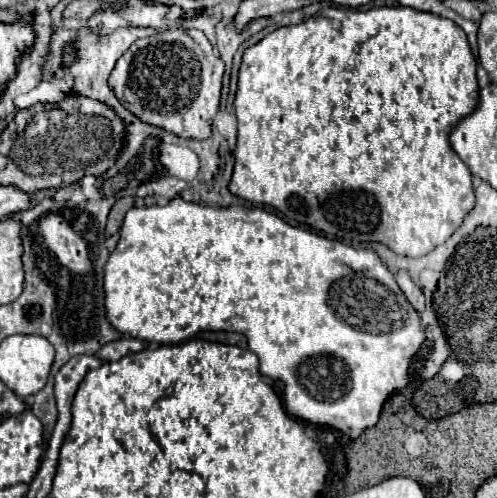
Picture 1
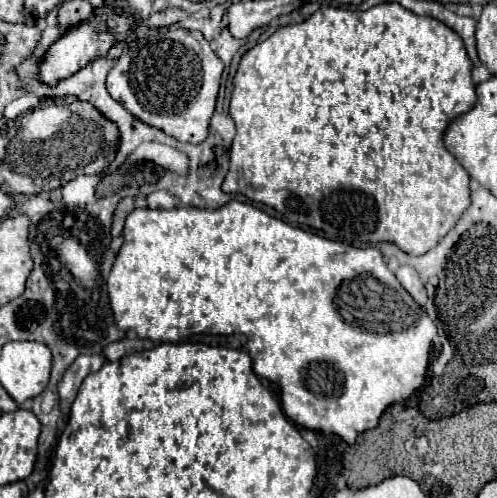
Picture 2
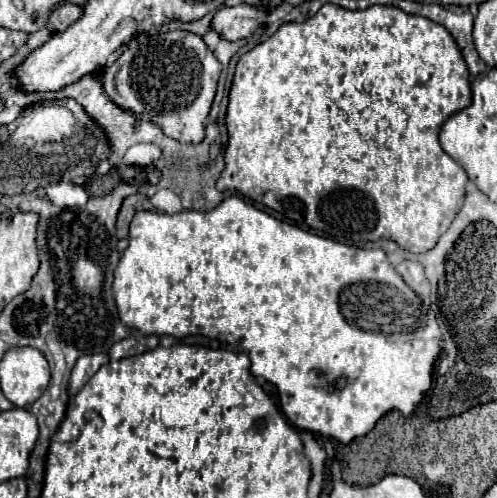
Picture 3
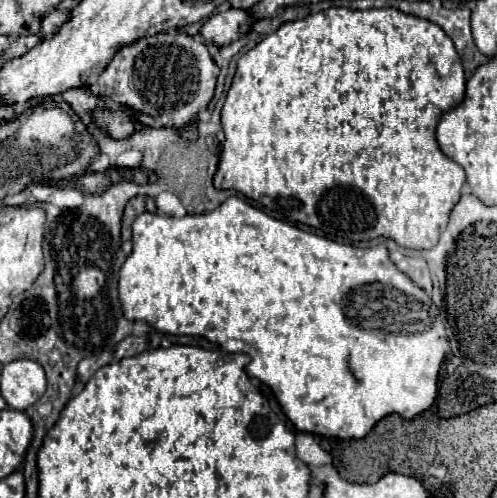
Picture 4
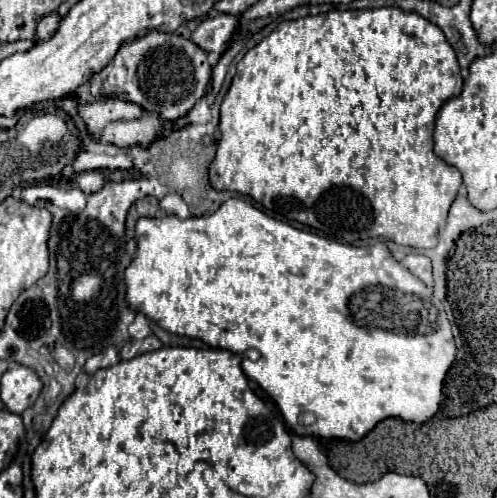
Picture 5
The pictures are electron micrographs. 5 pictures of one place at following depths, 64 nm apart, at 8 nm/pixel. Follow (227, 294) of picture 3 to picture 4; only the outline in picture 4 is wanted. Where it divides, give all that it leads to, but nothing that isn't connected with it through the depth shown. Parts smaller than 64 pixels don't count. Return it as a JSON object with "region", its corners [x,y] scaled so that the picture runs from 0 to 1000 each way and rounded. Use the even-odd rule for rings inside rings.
{"region":[[[463,394],[451,402],[435,422],[419,430],[374,430],[366,438],[346,434],[322,434],[286,426],[270,450],[266,450],[266,506],[254,518],[254,526],[241,538],[237,558],[237,598],[245,610],[245,627],[258,643],[286,643],[302,659],[330,667],[330,671],[378,671],[378,675],[410,675],[423,687],[435,687],[455,707],[495,707],[507,723],[495,739],[499,755],[519,759],[523,767],[539,771],[547,787],[555,791],[571,831],[604,867],[644,871],[660,880],[684,880],[684,884],[708,884],[708,880],[732,880],[761,843],[773,835],[797,827],[809,839],[825,843],[837,831],[861,823],[877,803],[881,783],[881,747],[893,731],[905,691],[897,663],[889,655],[885,631],[869,627],[865,598],[849,578],[841,578],[817,550],[809,550],[793,526],[781,518],[777,494],[753,494],[753,498],[712,498],[700,490],[680,490],[672,482],[636,474],[628,466],[612,466],[579,446],[555,442],[527,422],[503,414],[495,402],[479,394]]]}

